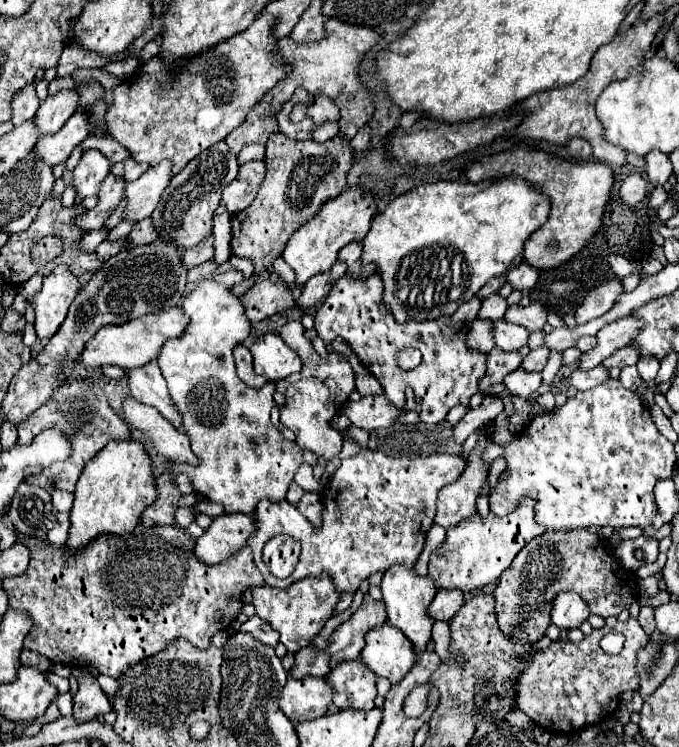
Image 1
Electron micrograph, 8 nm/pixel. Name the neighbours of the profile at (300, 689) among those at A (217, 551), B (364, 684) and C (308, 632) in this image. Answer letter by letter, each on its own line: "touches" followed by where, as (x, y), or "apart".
A: apart
B: touches (329, 687)
C: apart

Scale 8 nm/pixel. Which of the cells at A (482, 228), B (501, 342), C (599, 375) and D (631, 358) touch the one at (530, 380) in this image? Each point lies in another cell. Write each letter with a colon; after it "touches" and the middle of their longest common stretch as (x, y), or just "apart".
A: apart
B: apart
C: apart
D: apart

